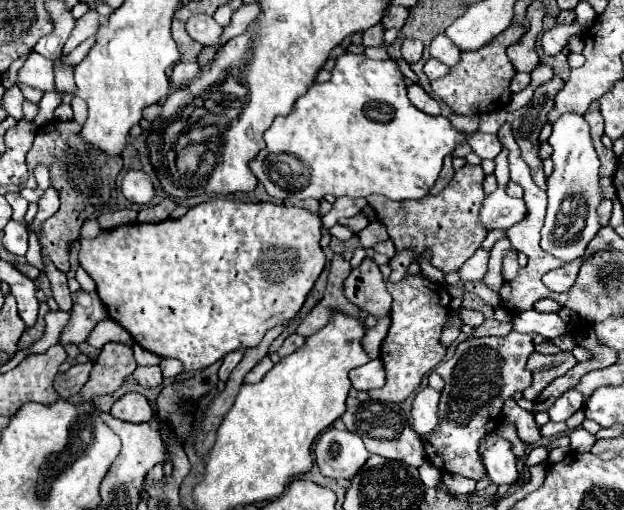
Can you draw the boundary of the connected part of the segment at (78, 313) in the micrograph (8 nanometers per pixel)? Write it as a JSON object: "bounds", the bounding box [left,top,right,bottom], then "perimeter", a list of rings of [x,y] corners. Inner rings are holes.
{"bounds":[60,293,110,343],"perimeter":[[[72,293],[72,299],[74,299],[74,305],[70,309],[70,321],[66,325],[66,329],[62,331],[62,337],[60,337],[60,343],[82,343],[88,333],[94,329],[96,323],[104,321],[104,319],[110,319],[108,317],[108,311],[106,311],[106,305],[100,301],[100,297],[96,293],[88,293],[94,301],[90,307],[84,307],[80,301],[78,301],[78,293]]]}

